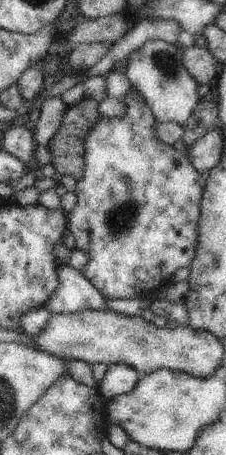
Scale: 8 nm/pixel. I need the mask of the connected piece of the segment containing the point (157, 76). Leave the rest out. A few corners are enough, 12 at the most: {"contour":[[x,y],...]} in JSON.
{"contour":[[148,40],[126,78],[158,121],[182,126],[202,100],[183,50]]}

